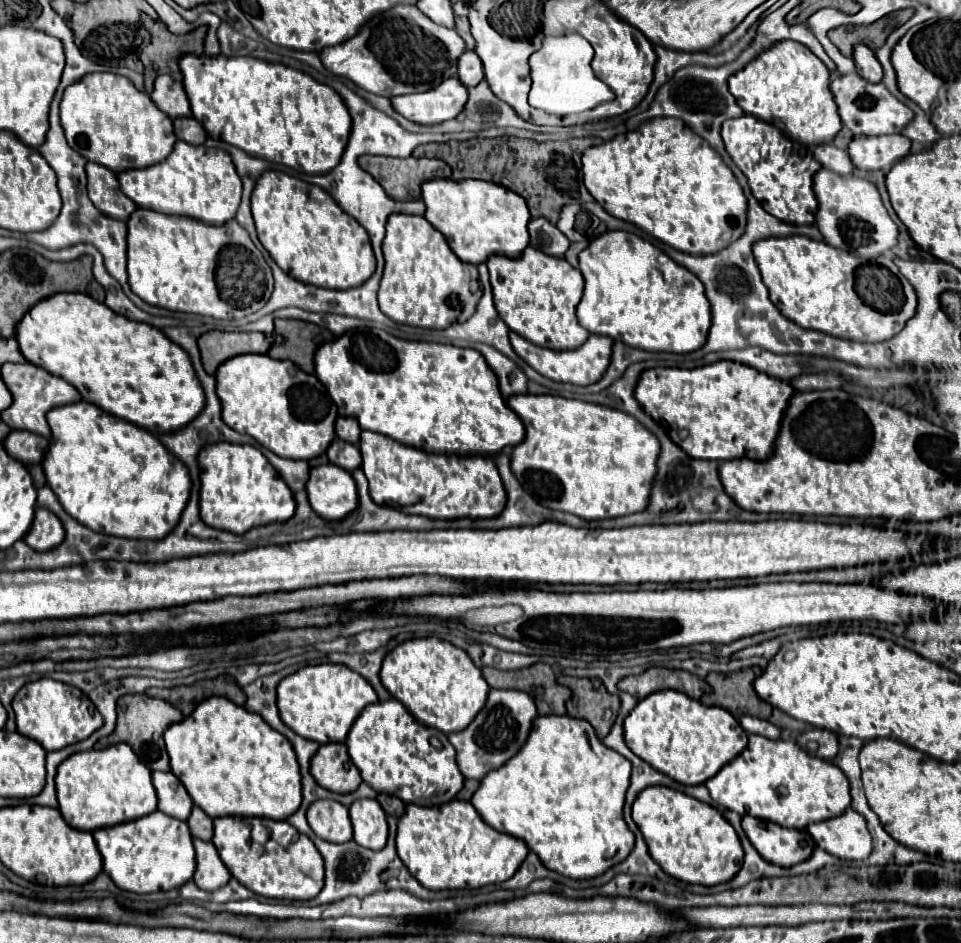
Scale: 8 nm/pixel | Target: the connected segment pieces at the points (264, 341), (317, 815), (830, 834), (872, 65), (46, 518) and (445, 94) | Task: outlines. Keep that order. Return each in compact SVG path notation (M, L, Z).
M210 331L198 339L202 365L210 375L216 373L218 365L226 359L242 353L266 353L272 345L272 337L264 333L224 333Z
M314 801L308 807L306 817L310 829L324 841L346 843L352 839L352 823L348 817L348 809L336 801Z
M850 807L838 817L812 823L808 831L820 849L840 859L866 859L872 851L872 837L866 829L866 821Z
M856 45L854 47L854 61L856 61L856 71L870 83L882 81L882 65L878 63L874 51L866 45Z
M36 509L34 527L30 529L30 533L26 533L24 543L36 551L48 551L58 543L62 543L62 539L64 539L64 527L60 519L48 509Z
M446 79L440 87L426 93L392 97L392 107L406 119L420 125L436 125L454 119L466 105L468 89L460 79Z

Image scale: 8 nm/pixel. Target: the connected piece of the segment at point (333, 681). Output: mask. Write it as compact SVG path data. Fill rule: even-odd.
M334 663L302 667L300 671L284 677L278 685L278 711L284 725L288 725L300 737L318 741L322 745L344 743L360 711L376 701L376 691L362 675L348 669L346 665Z

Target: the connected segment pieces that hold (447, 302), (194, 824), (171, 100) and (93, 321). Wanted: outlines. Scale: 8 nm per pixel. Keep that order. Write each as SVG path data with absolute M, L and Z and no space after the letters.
M390 215L386 223L384 275L380 281L378 303L382 311L396 323L412 327L446 329L454 323L464 323L476 311L482 297L476 265L460 261L444 235L436 231L420 215Z
M200 807L192 809L192 813L188 817L188 827L190 827L192 837L204 839L204 841L212 839L212 819Z
M160 75L156 79L150 97L156 103L156 107L162 109L170 119L192 115L184 85L180 81L174 81L170 75Z
M84 293L50 295L50 299L36 303L16 323L16 341L26 361L44 367L52 375L74 385L84 401L98 405L100 409L110 411L110 415L130 421L150 433L162 435L182 429L204 407L202 385L192 369L188 353L182 347L172 343L160 329L118 315Z

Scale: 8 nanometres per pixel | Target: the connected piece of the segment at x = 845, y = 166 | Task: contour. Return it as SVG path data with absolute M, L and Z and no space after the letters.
M818 145L814 149L814 157L822 163L822 167L826 167L838 175L848 175L854 169L848 153L838 149L836 145Z

